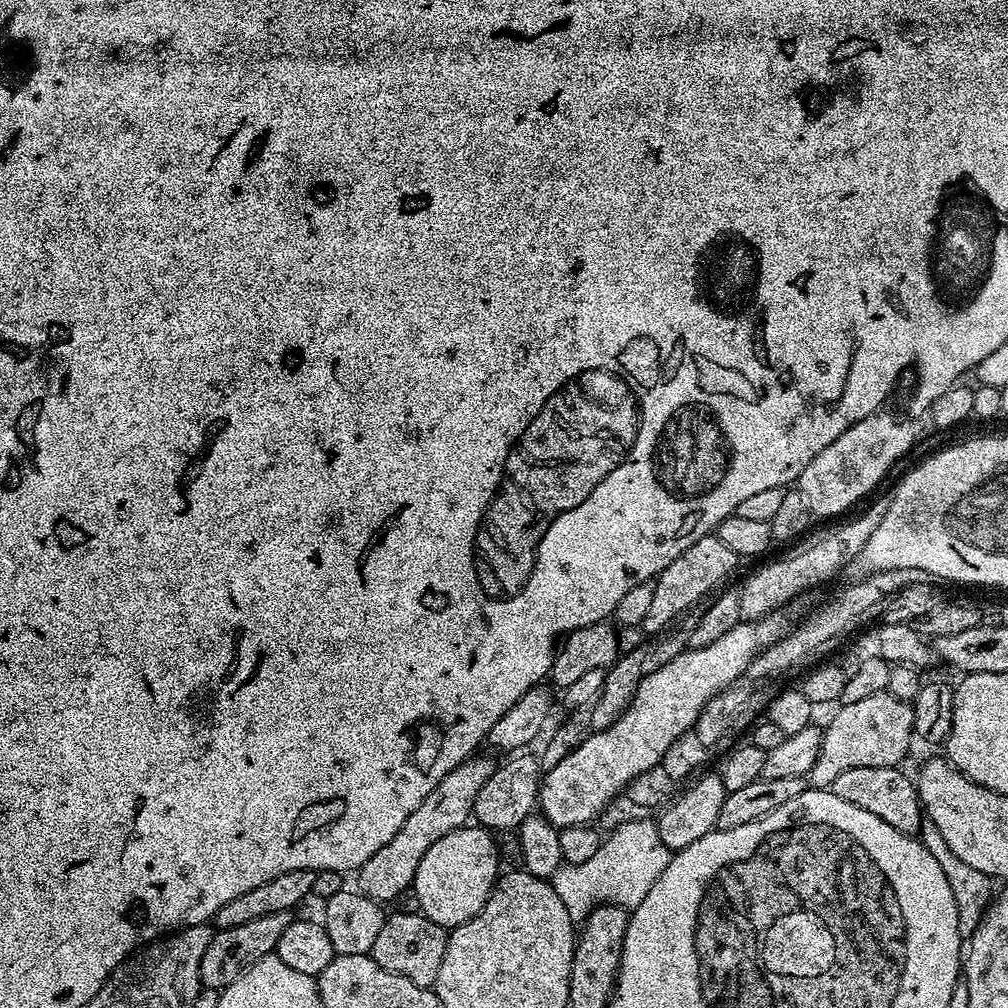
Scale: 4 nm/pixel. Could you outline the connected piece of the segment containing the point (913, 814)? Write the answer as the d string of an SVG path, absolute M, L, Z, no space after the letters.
M854 766L854 770L842 770L842 774L834 778L830 791L846 802L854 802L854 806L862 806L862 810L870 810L870 814L882 818L882 822L890 822L894 830L911 836L919 833L926 813L920 803L920 795L916 792L913 777L900 771L899 767Z

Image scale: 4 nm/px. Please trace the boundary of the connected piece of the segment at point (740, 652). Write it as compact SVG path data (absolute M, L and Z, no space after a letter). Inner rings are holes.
M773 615L761 616L758 620L744 620L734 625L717 641L710 642L702 649L689 647L682 650L674 658L670 658L666 666L642 678L628 709L609 728L586 735L558 766L543 773L538 801L539 815L545 816L557 830L579 824L591 825L592 819L599 812L603 813L617 799L616 795L619 792L621 795L627 789L629 782L638 778L638 774L657 767L671 744L684 733L695 729L699 716L704 712L704 705L711 702L724 688L732 686L757 655L779 642L781 634L780 622Z

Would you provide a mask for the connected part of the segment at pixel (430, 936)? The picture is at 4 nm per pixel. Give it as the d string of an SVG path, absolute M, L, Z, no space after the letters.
M411 911L385 915L382 931L374 941L370 955L382 970L402 974L402 978L410 978L410 982L423 988L432 988L438 978L438 966L442 966L442 958L446 954L448 932L419 911Z

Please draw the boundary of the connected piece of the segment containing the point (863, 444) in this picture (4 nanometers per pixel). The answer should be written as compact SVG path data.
M888 410L873 412L871 416L854 422L822 454L802 470L798 489L808 503L813 517L840 518L847 508L852 508L867 492L875 493L880 479L916 444L916 428L908 420L895 420Z

